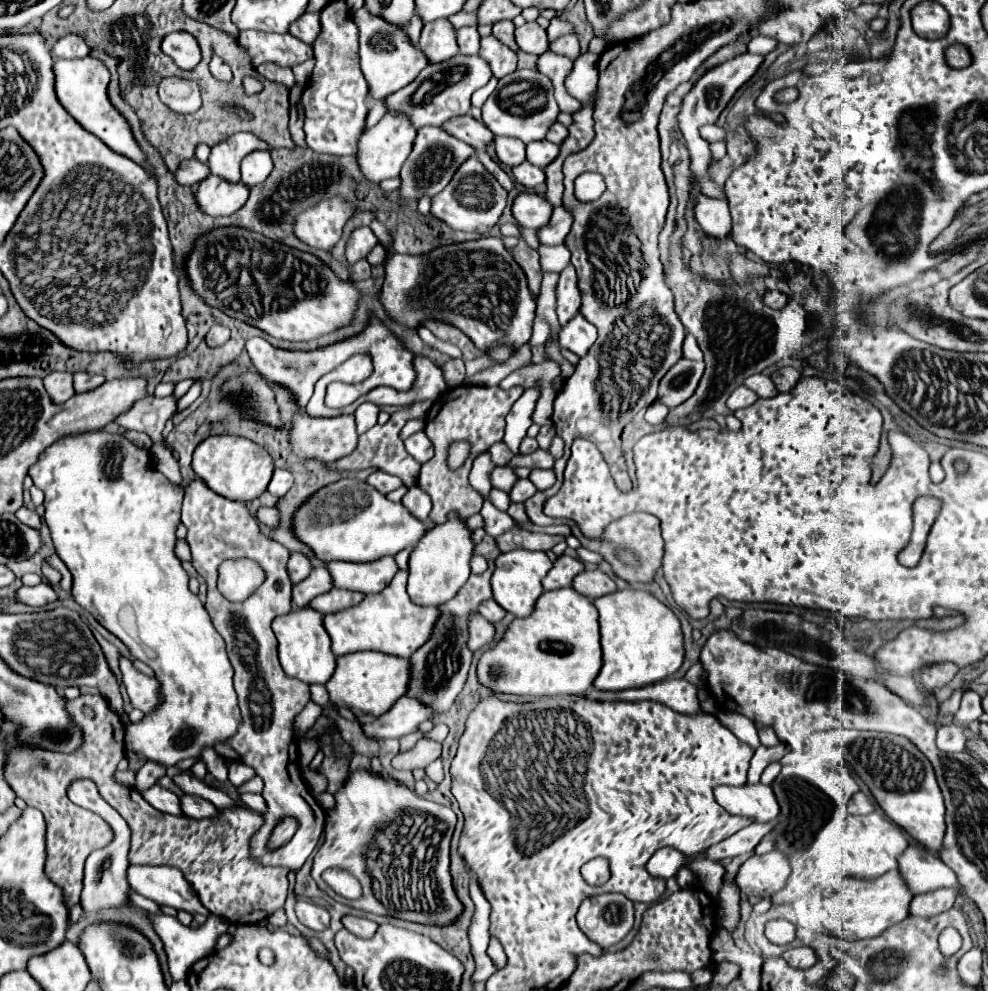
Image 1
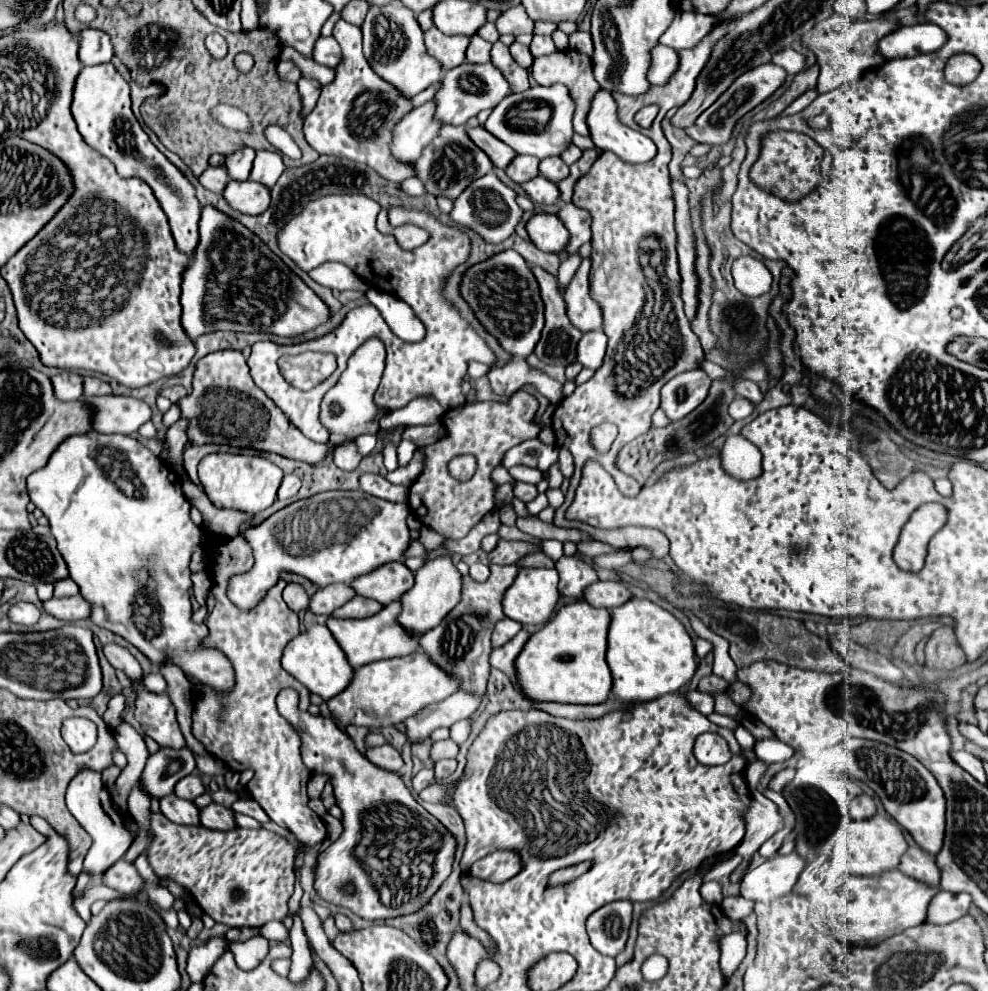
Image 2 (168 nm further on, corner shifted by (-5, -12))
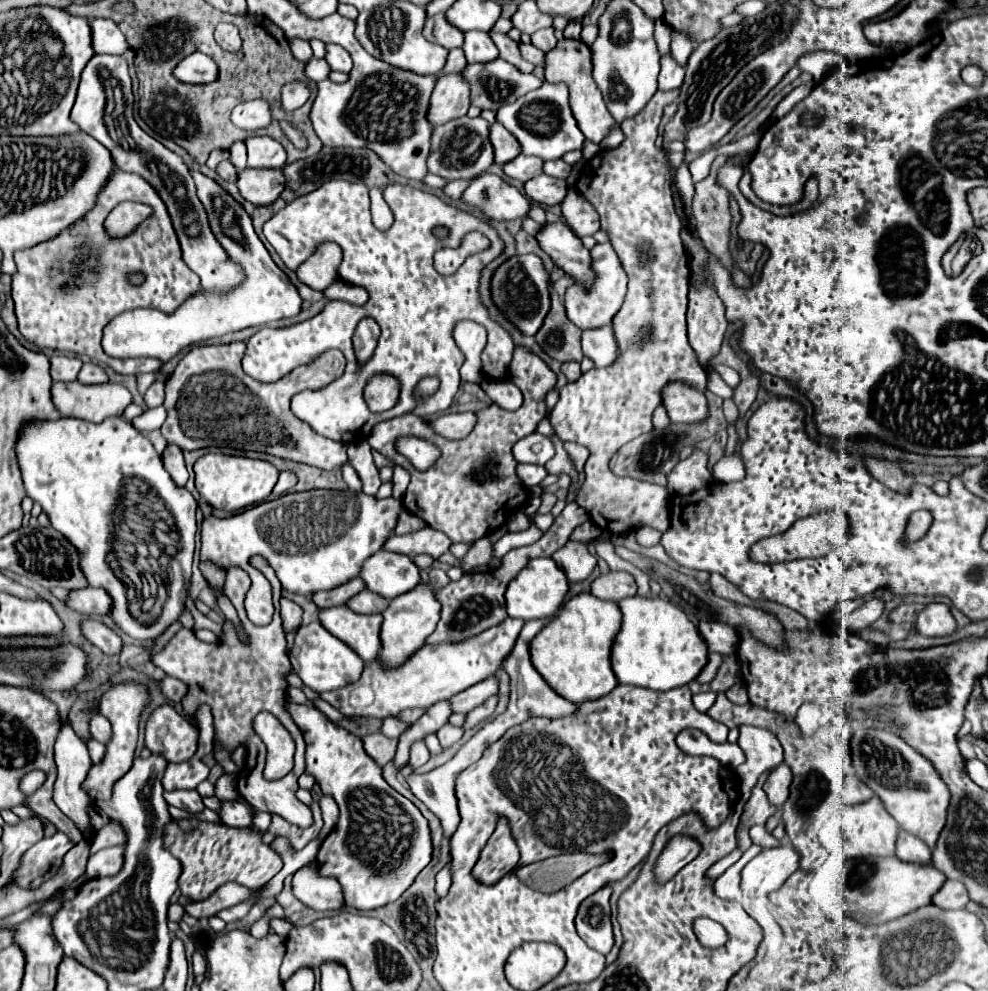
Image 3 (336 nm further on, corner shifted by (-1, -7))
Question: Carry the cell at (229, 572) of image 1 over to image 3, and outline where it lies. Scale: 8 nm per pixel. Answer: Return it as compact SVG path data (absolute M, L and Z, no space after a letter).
M349 489L289 493L249 507L239 515L225 519L207 517L201 525L201 561L211 561L221 569L241 567L247 571L252 581L245 597L247 615L255 625L267 625L273 617L271 585L259 570L249 565L251 555L259 553L269 561L285 591L315 595L357 577L365 559L377 553L391 535L401 511L403 503L393 497L375 499Z

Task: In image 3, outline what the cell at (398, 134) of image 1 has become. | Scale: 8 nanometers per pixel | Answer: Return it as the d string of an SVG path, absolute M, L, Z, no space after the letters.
M447 73L441 75L435 85L427 117L433 125L441 125L467 115L469 107L469 81L465 81L461 73Z

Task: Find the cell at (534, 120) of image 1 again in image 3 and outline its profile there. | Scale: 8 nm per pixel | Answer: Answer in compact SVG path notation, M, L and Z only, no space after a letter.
M545 83L543 87L523 95L515 103L503 105L497 111L497 121L517 137L525 155L535 155L543 161L561 159L567 151L583 149L585 143L585 137L569 109L569 93L563 83Z

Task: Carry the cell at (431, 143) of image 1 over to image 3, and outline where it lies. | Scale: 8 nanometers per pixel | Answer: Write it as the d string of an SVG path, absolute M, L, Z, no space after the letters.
M483 117L451 119L433 131L429 173L441 175L447 181L471 179L485 173L491 165L493 165L493 147L489 141L489 123Z

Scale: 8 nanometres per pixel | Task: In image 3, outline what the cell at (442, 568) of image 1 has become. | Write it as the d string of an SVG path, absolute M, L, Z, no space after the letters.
M417 585L413 591L393 599L389 603L389 609L383 613L383 625L381 625L381 651L379 661L385 665L385 669L395 669L401 665L401 661L409 659L417 649L425 645L425 639L435 631L435 625L439 621L441 605L433 595L433 589L429 585Z

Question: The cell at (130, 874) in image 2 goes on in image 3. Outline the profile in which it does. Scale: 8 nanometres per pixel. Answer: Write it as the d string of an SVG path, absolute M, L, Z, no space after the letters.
M115 845L115 847L107 847L101 849L93 855L89 855L87 861L87 877L107 877L107 875L115 875L121 869L123 863L123 847Z

